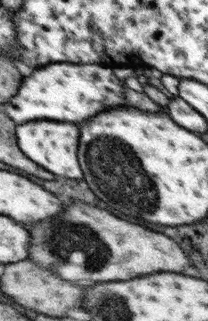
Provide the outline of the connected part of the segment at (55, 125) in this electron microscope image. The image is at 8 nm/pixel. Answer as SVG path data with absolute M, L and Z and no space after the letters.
M35 121L17 127L17 137L23 153L45 167L47 171L71 179L83 179L83 169L77 159L79 151L79 127L73 123L59 123L59 121Z

